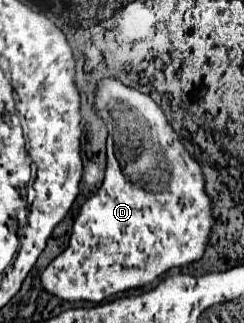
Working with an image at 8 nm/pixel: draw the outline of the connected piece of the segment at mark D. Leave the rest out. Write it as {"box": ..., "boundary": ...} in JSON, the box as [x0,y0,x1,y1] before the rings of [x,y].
{"box":[41,77,213,303],"boundary":[[[105,77],[95,85],[93,109],[109,129],[105,181],[99,191],[83,203],[81,213],[73,225],[69,247],[47,265],[41,281],[49,293],[65,301],[99,303],[119,291],[153,283],[171,267],[181,267],[201,259],[213,219],[211,201],[203,191],[203,175],[199,163],[189,157],[185,147],[179,143],[177,133],[169,127],[161,107],[149,95],[123,85],[119,79]]]}

